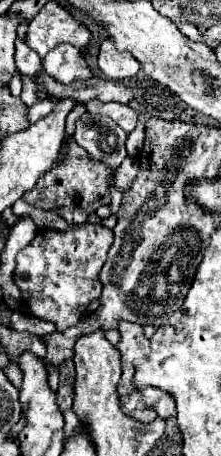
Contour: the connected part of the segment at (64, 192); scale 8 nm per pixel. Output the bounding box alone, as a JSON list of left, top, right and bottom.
[24,137,114,225]

